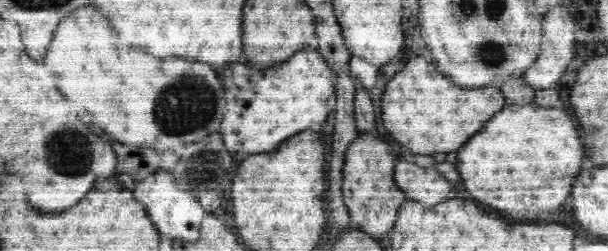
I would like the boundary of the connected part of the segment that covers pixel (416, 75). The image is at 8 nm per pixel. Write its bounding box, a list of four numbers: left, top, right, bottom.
[382,56,506,156]

